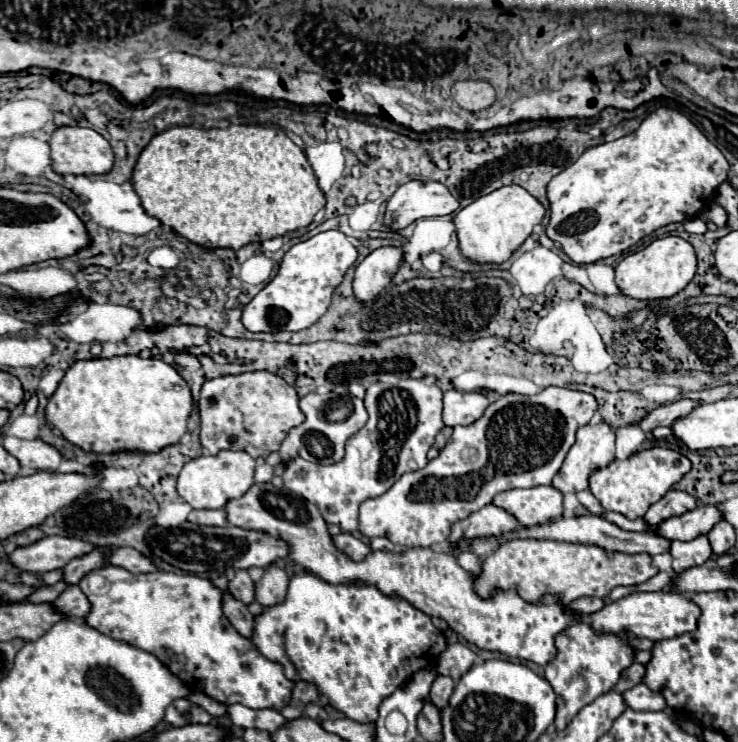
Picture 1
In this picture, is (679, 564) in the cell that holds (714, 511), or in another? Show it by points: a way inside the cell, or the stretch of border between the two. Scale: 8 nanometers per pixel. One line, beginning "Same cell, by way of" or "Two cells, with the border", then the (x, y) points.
Two cells, with the border (671, 541), (690, 541), (696, 538), (696, 536), (701, 536), (702, 534), (707, 535)

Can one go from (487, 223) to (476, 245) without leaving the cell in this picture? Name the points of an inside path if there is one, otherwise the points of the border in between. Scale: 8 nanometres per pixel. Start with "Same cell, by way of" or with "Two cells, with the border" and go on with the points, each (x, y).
Same cell, by way of (489, 236)

